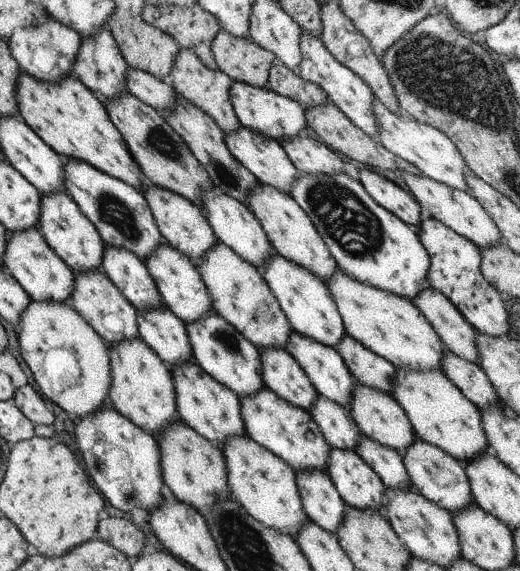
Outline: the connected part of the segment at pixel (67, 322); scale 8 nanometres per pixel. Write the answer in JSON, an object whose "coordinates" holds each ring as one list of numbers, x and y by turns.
{"coordinates":[[32,302,18,320,16,344,40,392,67,414,77,417,109,405,110,358,107,344,69,303]]}

